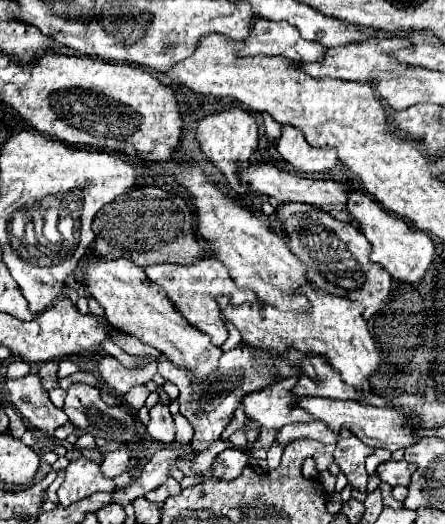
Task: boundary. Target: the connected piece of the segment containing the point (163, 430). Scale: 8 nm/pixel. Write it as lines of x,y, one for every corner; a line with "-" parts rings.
159,401
155,407
149,409
149,415
151,415
151,421
147,425
147,431
149,435
155,439
155,441
173,441
175,439
175,425
173,425
173,417
169,413
169,405

